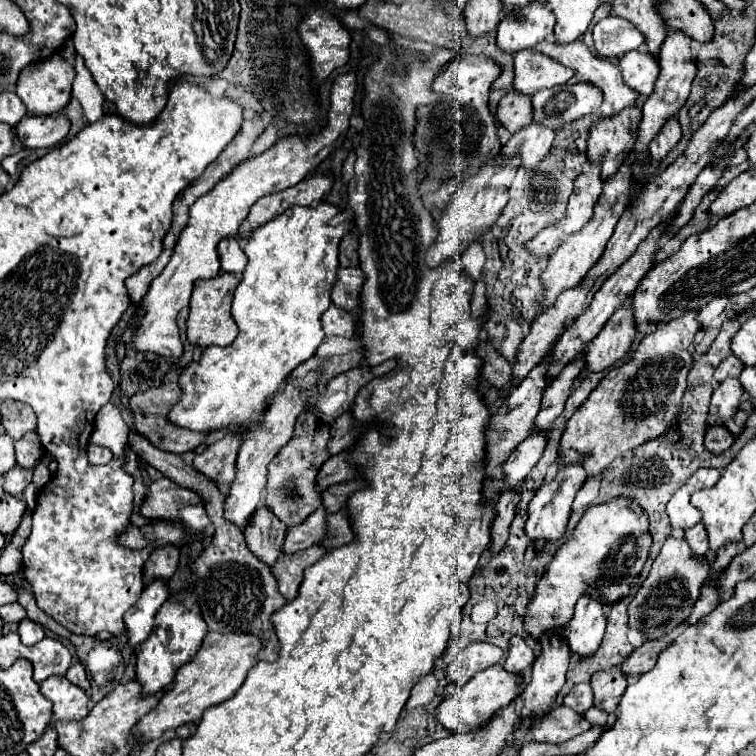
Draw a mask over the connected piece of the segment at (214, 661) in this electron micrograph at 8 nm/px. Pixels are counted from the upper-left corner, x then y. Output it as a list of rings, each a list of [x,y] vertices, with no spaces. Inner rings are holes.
[[[209,631],[209,635],[205,637],[199,653],[193,657],[193,661],[189,661],[187,665],[183,665],[177,671],[173,689],[167,691],[163,695],[163,699],[159,701],[159,705],[137,723],[135,729],[141,733],[141,743],[161,737],[167,729],[175,729],[183,723],[197,721],[207,707],[213,707],[213,705],[233,697],[237,693],[237,689],[245,683],[247,671],[257,663],[259,651],[261,651],[261,639],[253,633],[247,635],[247,633]]]

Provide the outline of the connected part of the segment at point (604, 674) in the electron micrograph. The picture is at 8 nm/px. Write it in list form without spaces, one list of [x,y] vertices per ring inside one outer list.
[[[615,667],[609,671],[599,671],[591,677],[591,689],[595,695],[595,705],[607,713],[613,713],[617,709],[617,703],[627,687],[627,679],[623,673]]]

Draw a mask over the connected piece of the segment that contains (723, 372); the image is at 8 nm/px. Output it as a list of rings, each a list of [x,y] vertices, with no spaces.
[[[731,355],[731,357],[727,357],[725,361],[721,361],[721,365],[715,369],[713,379],[715,379],[715,381],[725,381],[725,379],[729,379],[729,377],[739,377],[743,369],[745,369],[745,365],[741,365],[741,361]]]

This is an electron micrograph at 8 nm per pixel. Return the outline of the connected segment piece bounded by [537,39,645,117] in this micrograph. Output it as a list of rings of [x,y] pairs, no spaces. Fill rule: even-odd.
[[[579,39],[575,43],[555,43],[555,41],[543,41],[537,45],[537,51],[555,59],[557,63],[569,67],[575,71],[575,75],[569,79],[569,83],[591,83],[595,87],[599,87],[603,91],[603,105],[601,105],[601,117],[613,117],[617,113],[621,113],[623,109],[633,109],[633,107],[639,107],[645,97],[641,97],[639,93],[635,93],[633,89],[629,89],[621,77],[621,71],[615,63],[609,63],[609,61],[603,61],[595,55],[591,55],[591,51],[585,47],[585,43]]]

